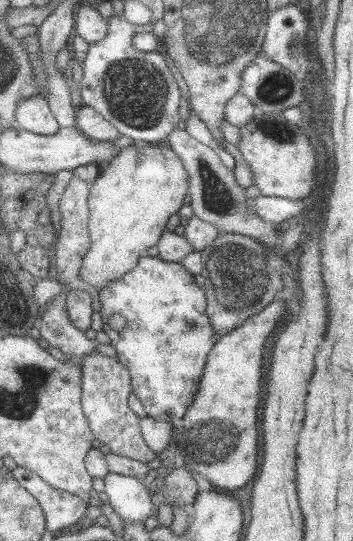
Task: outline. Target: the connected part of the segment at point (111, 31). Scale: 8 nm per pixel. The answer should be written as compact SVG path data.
M111 16L108 21L108 34L103 41L93 42L89 46L80 90L82 105L92 107L109 123L119 130L121 136L126 135L139 144L163 144L173 128L181 127L183 121L178 116L181 92L177 80L165 62L165 57L157 50L151 53L139 51L132 46L132 37L136 33L152 32L155 20L145 25L133 25L122 16Z

